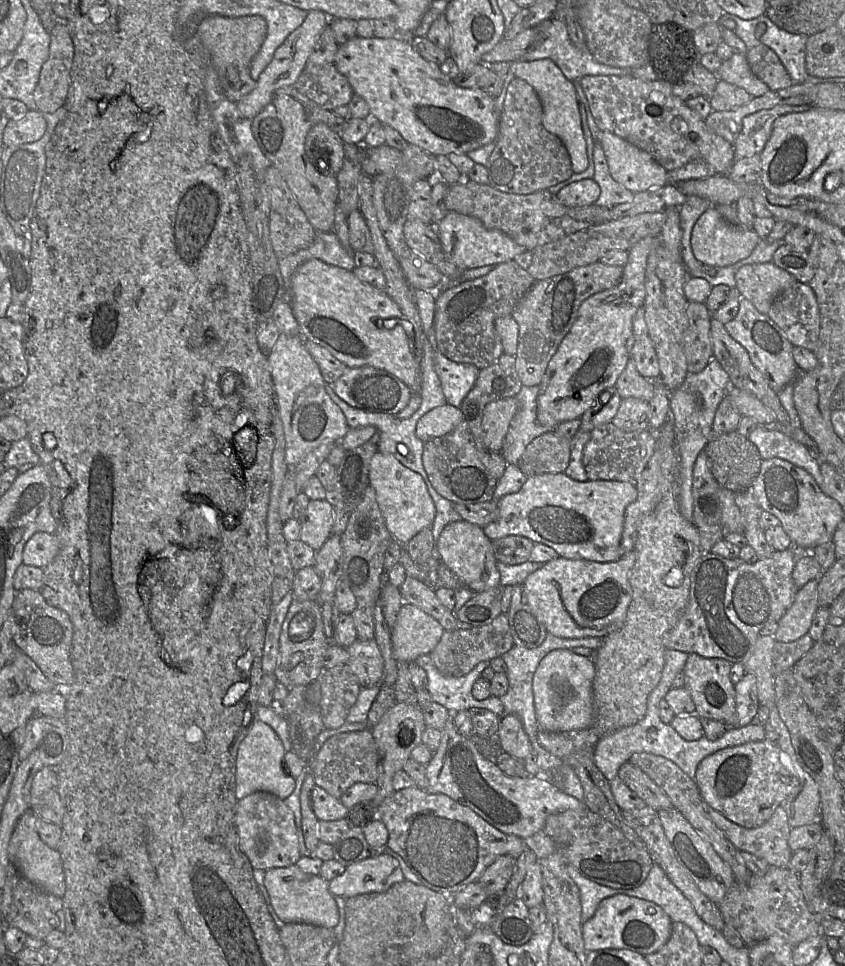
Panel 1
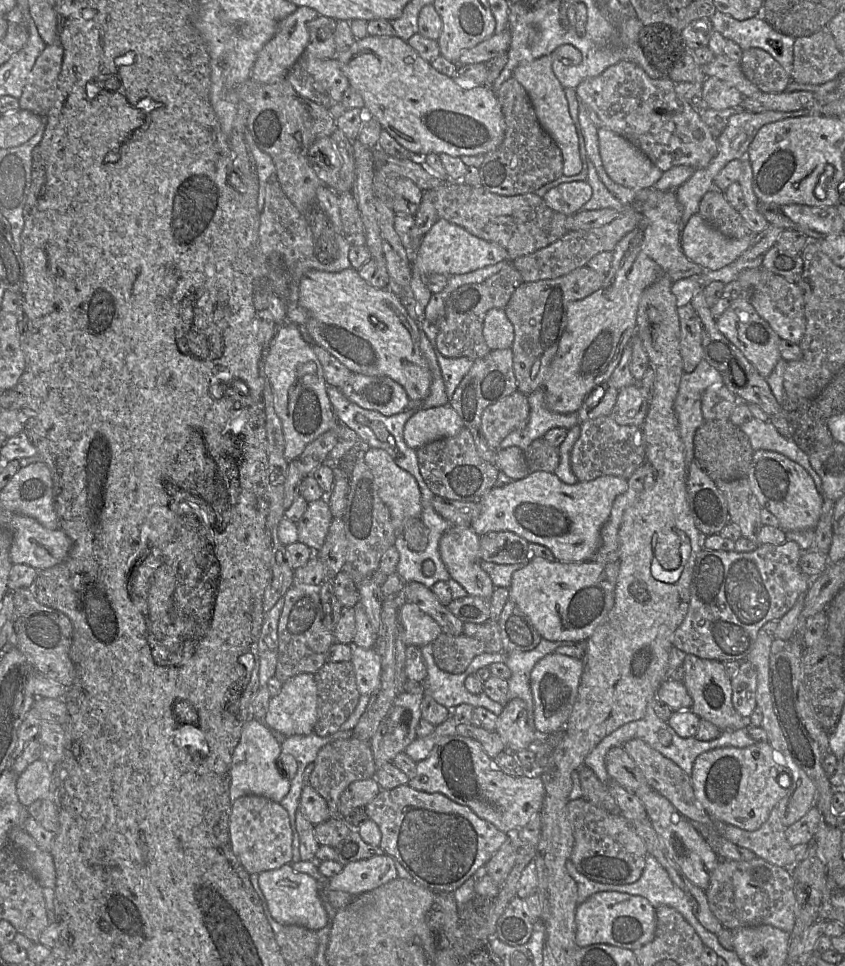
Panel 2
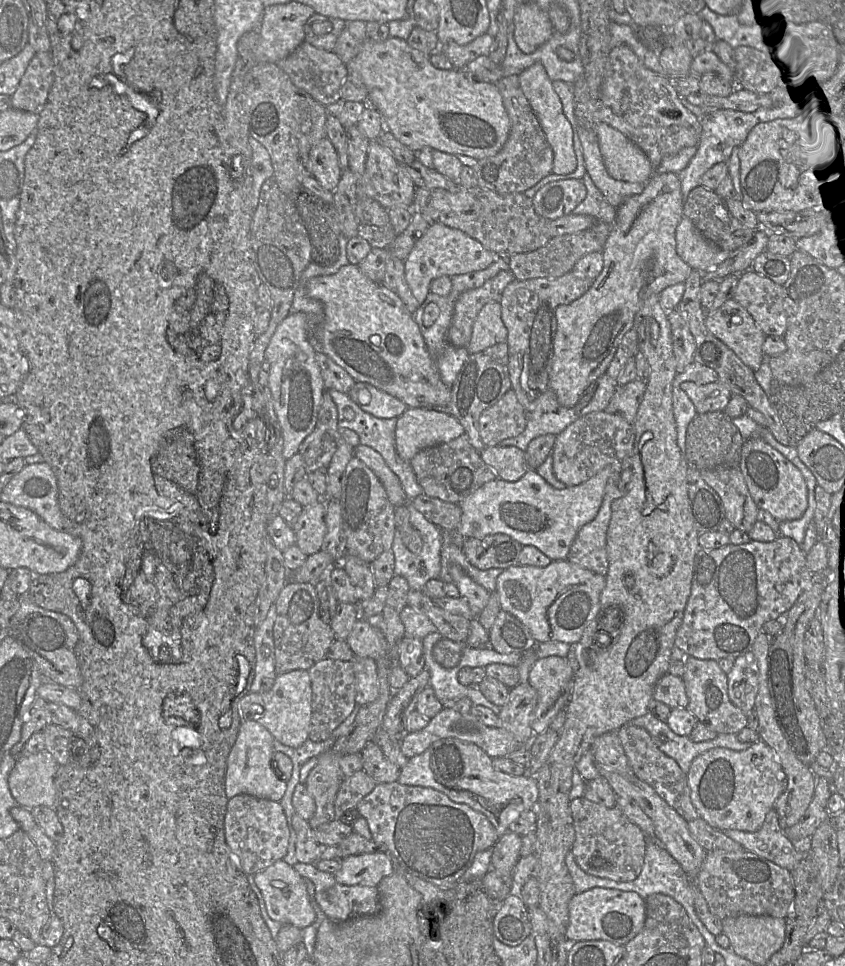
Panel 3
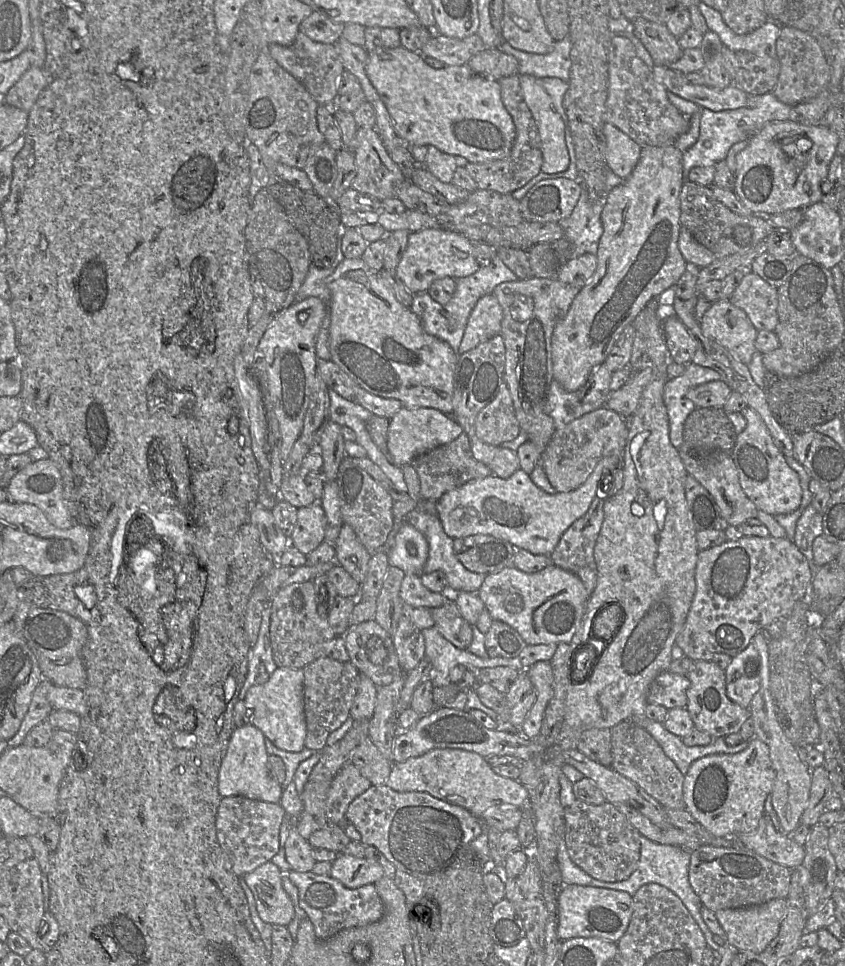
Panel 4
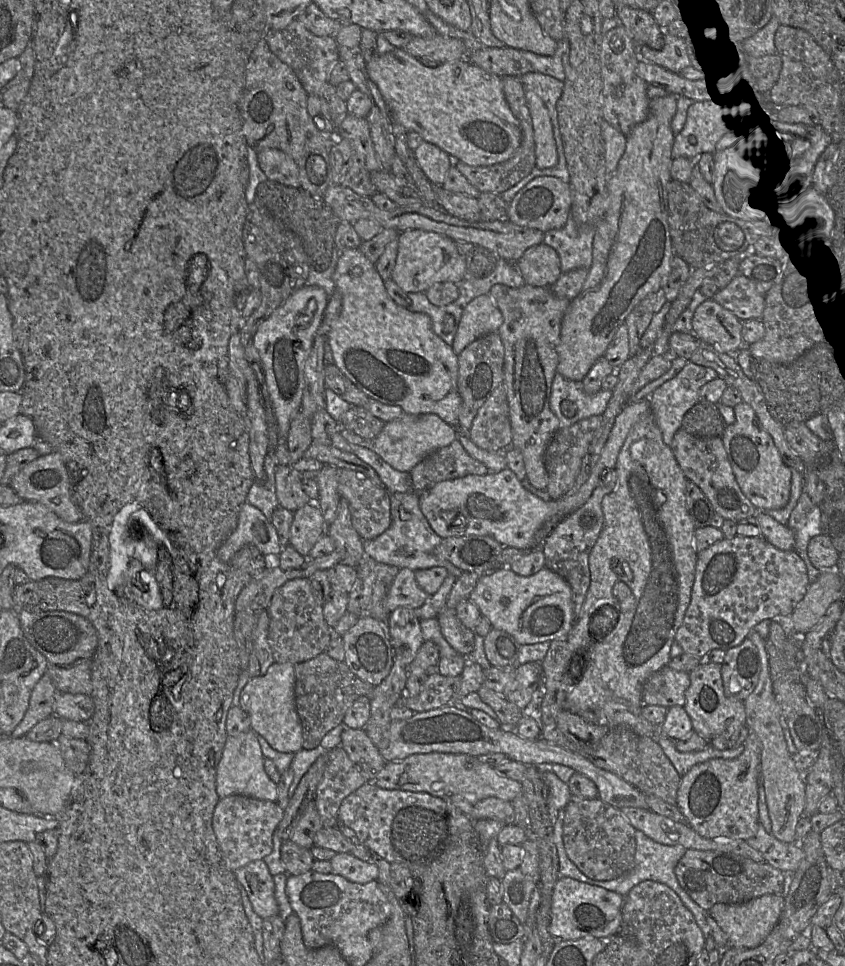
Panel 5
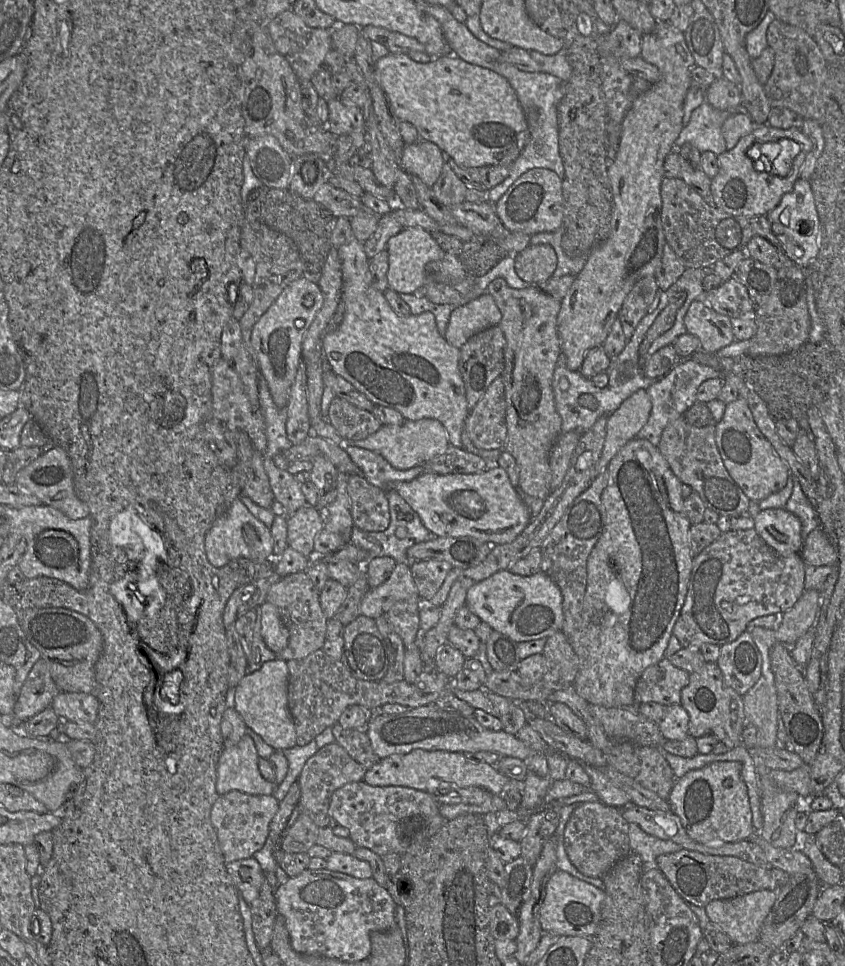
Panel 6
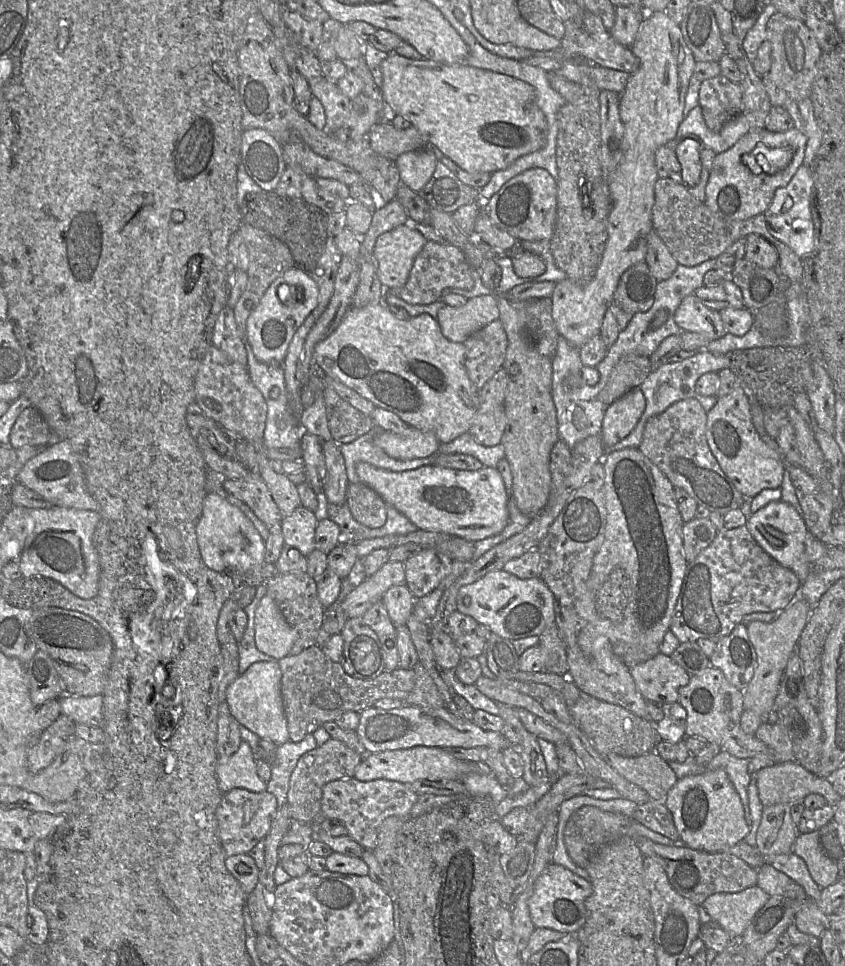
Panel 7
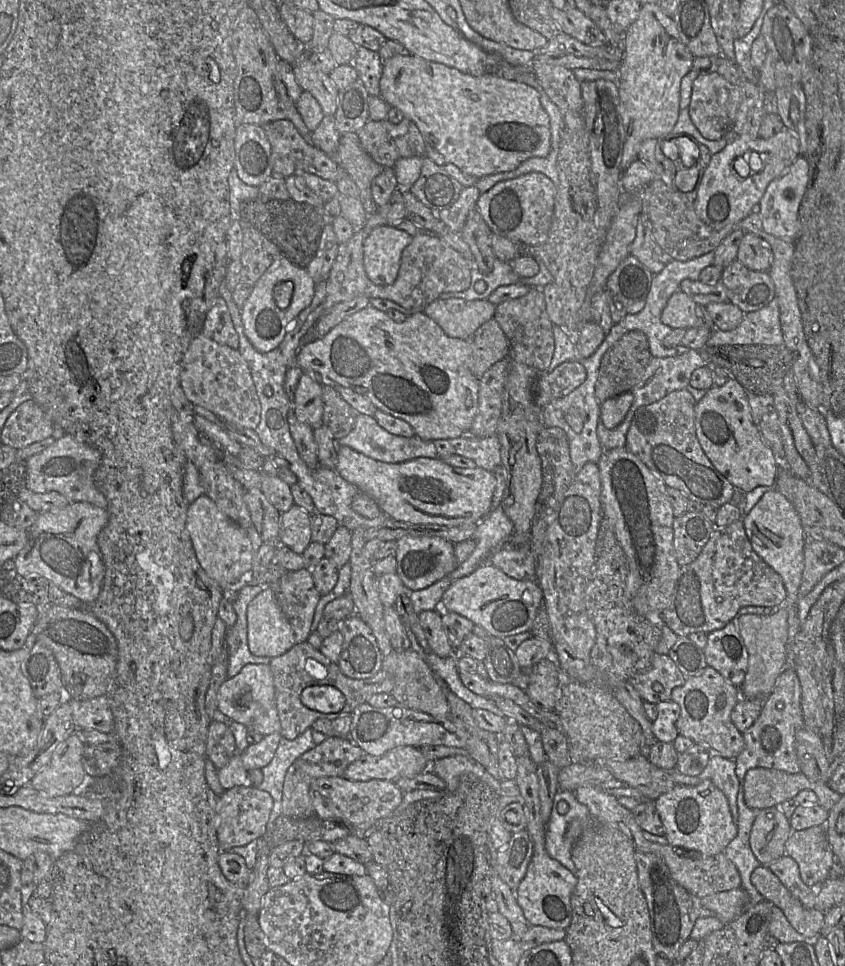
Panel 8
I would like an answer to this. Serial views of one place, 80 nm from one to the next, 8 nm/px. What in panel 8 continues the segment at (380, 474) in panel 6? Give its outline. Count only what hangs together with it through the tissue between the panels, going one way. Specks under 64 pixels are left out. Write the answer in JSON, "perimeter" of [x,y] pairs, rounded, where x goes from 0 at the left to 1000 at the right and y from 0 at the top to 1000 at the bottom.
{"perimeter":[[[425,428],[417,446],[400,454],[402,462],[411,462],[440,475],[457,479],[475,479],[486,475],[504,473],[520,474],[514,457],[501,457],[492,450],[477,452],[466,450],[452,443],[441,431]]]}

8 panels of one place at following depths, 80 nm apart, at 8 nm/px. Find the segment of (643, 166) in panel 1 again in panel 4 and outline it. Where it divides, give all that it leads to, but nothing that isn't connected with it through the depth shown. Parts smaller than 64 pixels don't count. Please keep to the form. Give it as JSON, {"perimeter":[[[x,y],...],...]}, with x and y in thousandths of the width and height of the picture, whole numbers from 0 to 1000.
{"perimeter":[[[720,126],[714,129],[714,138],[717,144],[716,166],[720,174],[729,182],[742,184],[756,167],[760,152]]]}

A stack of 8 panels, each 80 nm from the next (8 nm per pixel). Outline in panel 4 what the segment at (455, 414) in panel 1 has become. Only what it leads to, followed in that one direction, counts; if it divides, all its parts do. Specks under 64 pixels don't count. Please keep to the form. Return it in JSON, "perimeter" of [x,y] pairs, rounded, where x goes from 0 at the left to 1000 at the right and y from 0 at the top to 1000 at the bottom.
{"perimeter":[[[476,421],[460,435],[458,453],[459,476],[471,483],[486,480],[496,471],[535,458],[549,446],[534,429],[527,429],[511,422]]]}

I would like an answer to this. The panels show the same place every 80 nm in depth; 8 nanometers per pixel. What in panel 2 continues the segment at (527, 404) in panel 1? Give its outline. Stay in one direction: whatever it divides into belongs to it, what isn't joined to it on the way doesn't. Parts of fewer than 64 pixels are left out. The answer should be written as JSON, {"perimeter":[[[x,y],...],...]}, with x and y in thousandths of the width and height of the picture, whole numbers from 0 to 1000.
{"perimeter":[[[638,402],[624,409],[626,432],[622,440],[601,449],[592,459],[591,465],[614,463],[621,467],[636,453],[640,453],[650,445],[663,442],[675,445],[686,440],[683,428],[663,429],[651,425],[645,418],[643,402]]]}

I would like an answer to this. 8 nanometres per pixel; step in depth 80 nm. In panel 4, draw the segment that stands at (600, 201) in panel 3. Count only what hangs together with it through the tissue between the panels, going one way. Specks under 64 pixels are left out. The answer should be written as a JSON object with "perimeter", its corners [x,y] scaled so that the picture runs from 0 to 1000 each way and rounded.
{"perimeter":[[[690,194],[677,220],[660,230],[667,239],[666,246],[677,254],[677,267],[693,262],[707,262],[709,248],[714,242],[714,214],[715,208],[698,206],[696,198]]]}

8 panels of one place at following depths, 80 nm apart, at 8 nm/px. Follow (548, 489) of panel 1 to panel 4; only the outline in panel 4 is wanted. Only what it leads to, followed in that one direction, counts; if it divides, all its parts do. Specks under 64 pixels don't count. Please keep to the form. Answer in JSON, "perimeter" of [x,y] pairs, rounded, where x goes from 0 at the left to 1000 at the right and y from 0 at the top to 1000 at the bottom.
{"perimeter":[[[735,474],[711,475],[693,498],[675,509],[650,511],[634,503],[627,492],[614,486],[602,495],[586,492],[557,497],[530,508],[516,519],[516,533],[525,551],[535,558],[563,553],[581,554],[634,575],[651,576],[665,553],[697,527],[705,514],[712,493],[735,483]]]}

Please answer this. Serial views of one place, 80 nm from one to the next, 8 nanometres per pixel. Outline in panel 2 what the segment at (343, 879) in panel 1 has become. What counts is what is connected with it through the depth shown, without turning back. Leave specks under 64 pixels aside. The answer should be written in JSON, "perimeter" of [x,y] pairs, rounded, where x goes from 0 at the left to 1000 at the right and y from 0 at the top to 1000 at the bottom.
{"perimeter":[[[453,884],[408,895],[402,904],[387,911],[386,918],[422,928],[471,908],[464,886]]]}

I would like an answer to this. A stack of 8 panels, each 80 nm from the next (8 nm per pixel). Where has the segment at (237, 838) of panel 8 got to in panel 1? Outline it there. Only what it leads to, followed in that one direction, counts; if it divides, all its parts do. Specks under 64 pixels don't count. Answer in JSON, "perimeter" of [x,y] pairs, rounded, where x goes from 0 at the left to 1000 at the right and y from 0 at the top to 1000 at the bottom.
{"perimeter":[[[304,819],[282,828],[278,854],[286,882],[301,901],[349,895],[357,887],[346,839],[320,820]]]}

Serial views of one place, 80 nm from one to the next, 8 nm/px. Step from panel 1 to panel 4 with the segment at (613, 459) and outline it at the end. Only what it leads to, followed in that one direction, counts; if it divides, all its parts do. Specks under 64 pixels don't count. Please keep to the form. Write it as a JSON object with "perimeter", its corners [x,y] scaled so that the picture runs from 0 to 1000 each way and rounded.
{"perimeter":[[[717,421],[709,422],[658,445],[643,467],[638,480],[641,481],[651,501],[658,509],[675,509],[686,504],[693,498],[708,478],[715,473],[731,472],[735,474],[736,482],[736,472],[743,449],[744,441],[742,434]]]}

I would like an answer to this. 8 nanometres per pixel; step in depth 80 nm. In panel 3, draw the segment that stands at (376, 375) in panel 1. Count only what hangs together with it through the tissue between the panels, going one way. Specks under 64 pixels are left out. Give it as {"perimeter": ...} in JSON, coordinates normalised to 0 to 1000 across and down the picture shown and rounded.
{"perimeter":[[[421,395],[412,409],[431,425],[447,433],[471,433],[483,422],[477,415],[434,396]]]}

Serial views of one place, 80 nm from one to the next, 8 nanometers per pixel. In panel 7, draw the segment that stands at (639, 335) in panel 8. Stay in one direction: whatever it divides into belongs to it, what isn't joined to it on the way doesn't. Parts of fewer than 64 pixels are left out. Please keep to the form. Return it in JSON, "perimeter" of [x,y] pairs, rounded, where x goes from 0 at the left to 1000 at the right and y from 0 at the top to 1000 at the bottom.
{"perimeter":[[[754,365],[737,367],[725,380],[720,395],[708,413],[722,419],[746,404],[756,401],[772,384],[769,370]]]}

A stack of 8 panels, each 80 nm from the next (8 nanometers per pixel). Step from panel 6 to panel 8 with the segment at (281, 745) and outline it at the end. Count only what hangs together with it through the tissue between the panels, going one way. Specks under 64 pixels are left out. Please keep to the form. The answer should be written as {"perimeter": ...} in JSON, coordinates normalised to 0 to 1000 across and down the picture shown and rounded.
{"perimeter":[[[292,687],[279,700],[270,702],[259,712],[257,731],[272,745],[290,751],[293,757],[315,762],[333,756],[324,703],[318,687]]]}

